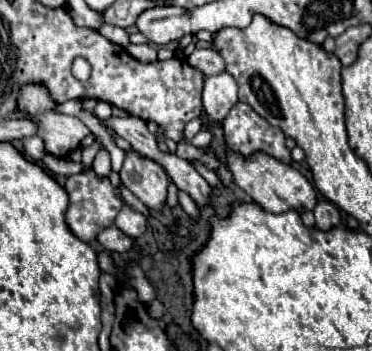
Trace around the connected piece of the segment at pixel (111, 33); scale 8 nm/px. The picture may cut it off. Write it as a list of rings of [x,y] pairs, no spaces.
[[[104,23],[104,27],[100,27],[98,33],[104,35],[108,41],[120,45],[120,47],[128,47],[128,45],[130,45],[130,41],[128,41],[128,33],[126,33],[126,29],[122,29],[122,27],[114,27],[114,25]]]

